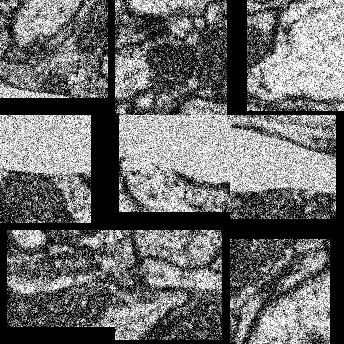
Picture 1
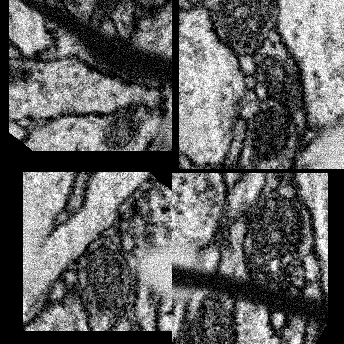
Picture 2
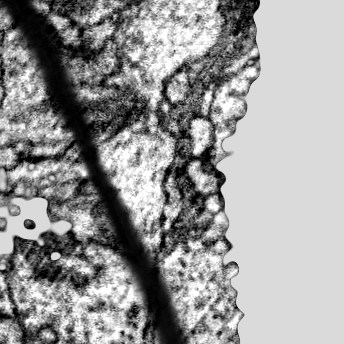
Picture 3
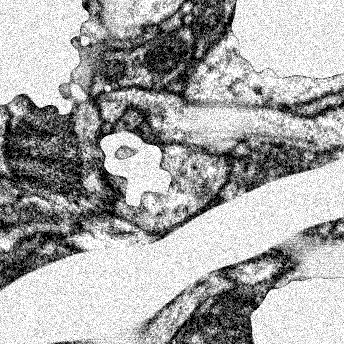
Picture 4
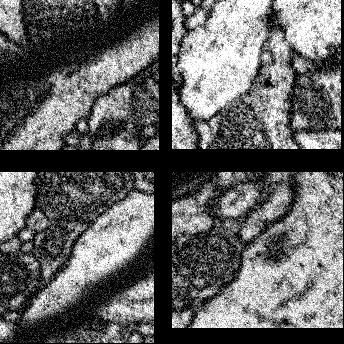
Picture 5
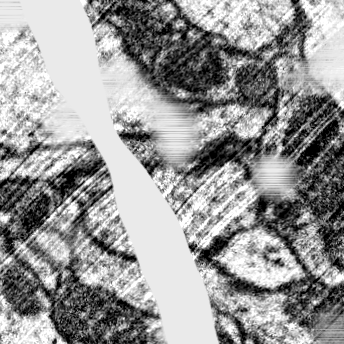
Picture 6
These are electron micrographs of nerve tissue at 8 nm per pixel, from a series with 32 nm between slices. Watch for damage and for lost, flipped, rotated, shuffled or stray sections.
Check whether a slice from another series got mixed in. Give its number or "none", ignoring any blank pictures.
3

